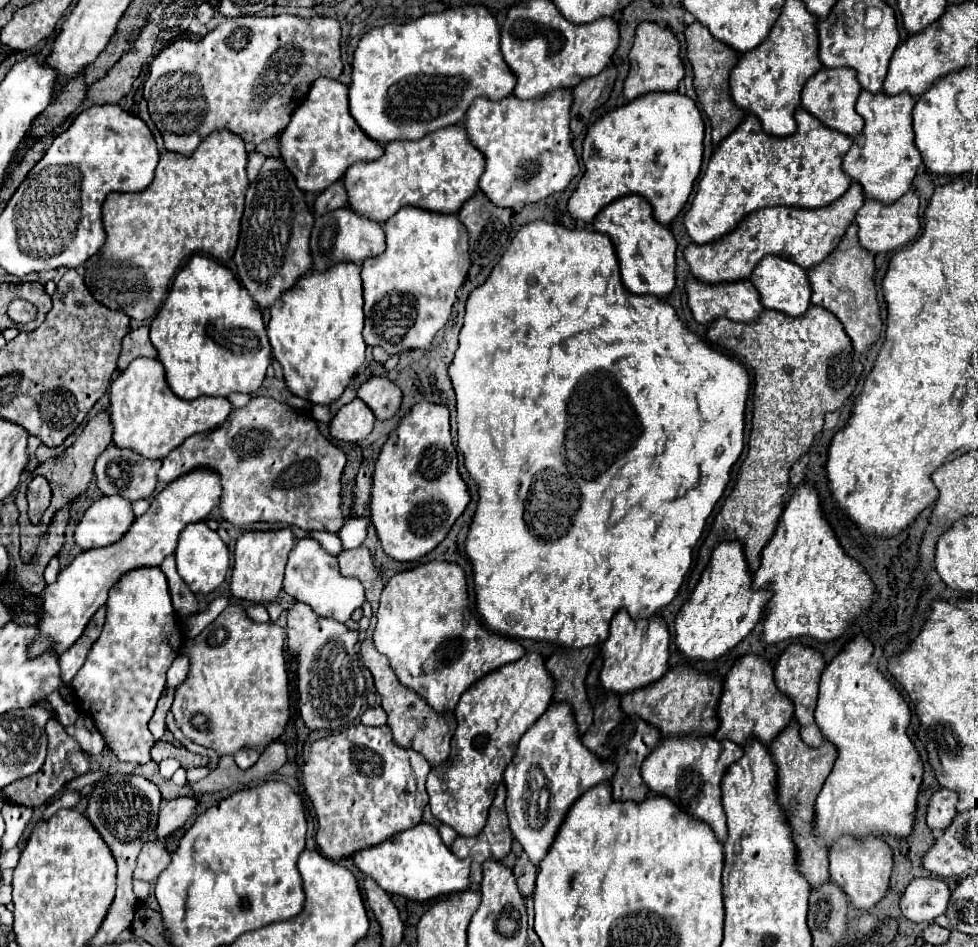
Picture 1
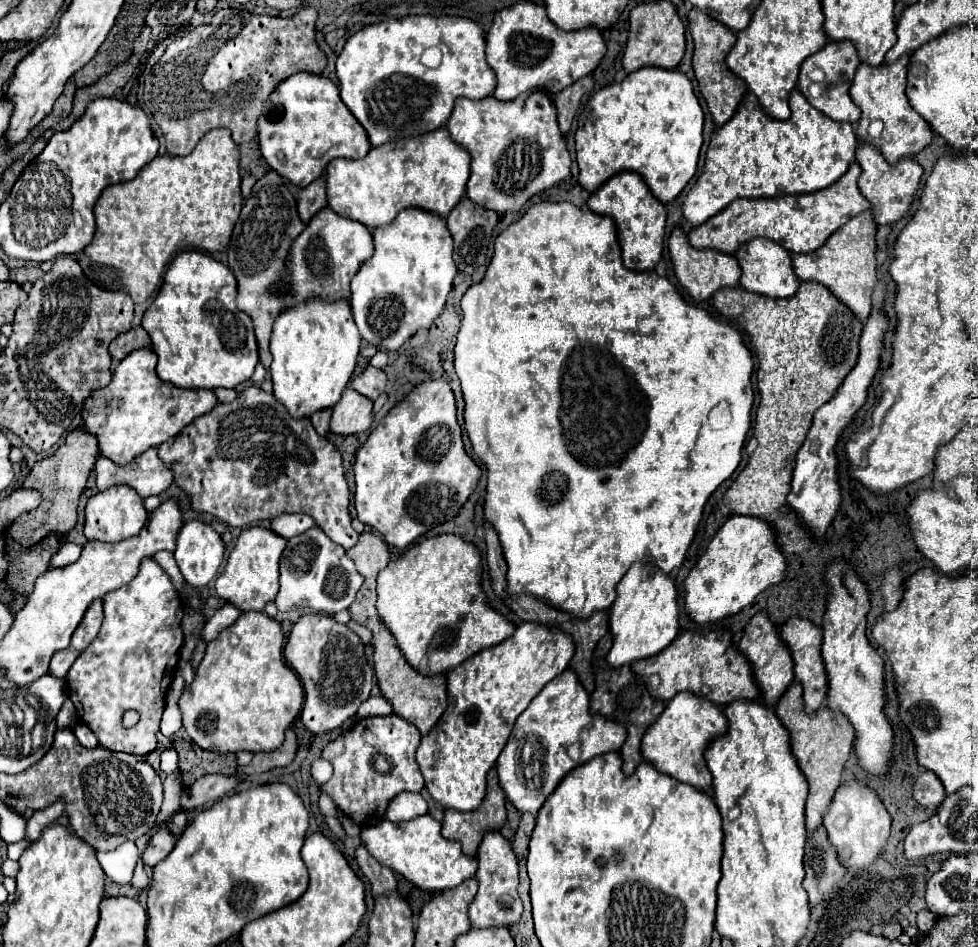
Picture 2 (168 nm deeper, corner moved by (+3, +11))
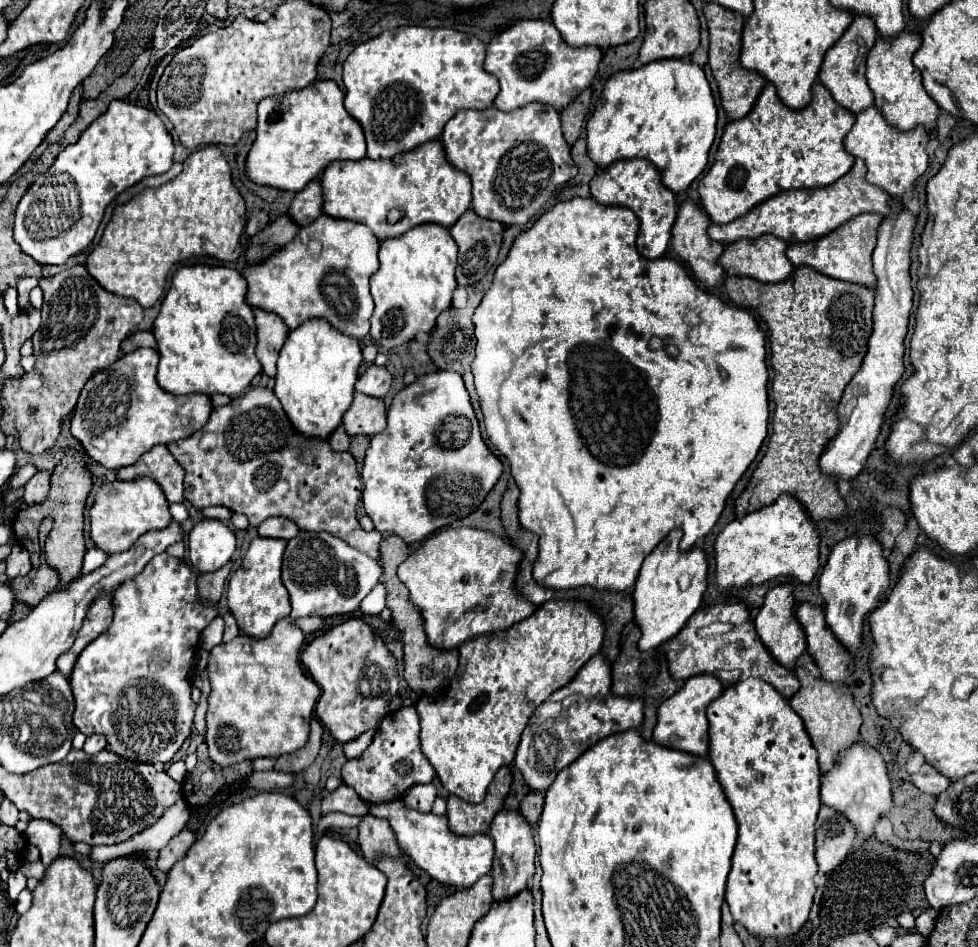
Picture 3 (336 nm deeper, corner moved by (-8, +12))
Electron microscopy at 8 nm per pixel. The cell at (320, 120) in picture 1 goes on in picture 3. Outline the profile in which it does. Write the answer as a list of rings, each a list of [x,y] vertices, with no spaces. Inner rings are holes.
[[[315,81],[309,87],[295,89],[287,95],[273,95],[259,103],[259,123],[257,123],[257,139],[247,157],[247,173],[251,181],[261,185],[271,185],[277,189],[301,191],[309,181],[317,179],[327,163],[337,159],[351,159],[359,161],[367,153],[367,143],[363,139],[363,129],[355,123],[355,117],[347,113],[343,107],[343,91],[335,81]]]

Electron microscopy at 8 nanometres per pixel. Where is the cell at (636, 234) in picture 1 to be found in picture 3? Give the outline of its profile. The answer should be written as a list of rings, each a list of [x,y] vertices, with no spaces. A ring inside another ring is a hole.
[[[645,159],[617,161],[605,171],[599,171],[591,179],[589,187],[597,203],[629,207],[637,215],[641,223],[637,235],[637,251],[645,259],[659,259],[665,255],[671,241],[671,229],[677,217],[677,203],[675,203],[675,193],[671,193],[665,185],[661,185],[661,173],[653,167],[653,163]]]

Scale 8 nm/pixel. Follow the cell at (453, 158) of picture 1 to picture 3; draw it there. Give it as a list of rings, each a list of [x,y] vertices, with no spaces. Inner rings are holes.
[[[439,139],[427,141],[407,153],[393,155],[387,161],[385,159],[375,161],[367,157],[361,161],[333,161],[323,171],[321,183],[323,183],[323,199],[325,199],[323,211],[331,217],[343,217],[349,221],[365,223],[379,237],[379,241],[387,237],[403,235],[405,231],[421,223],[439,223],[443,227],[451,227],[455,219],[459,219],[471,207],[471,179],[467,179],[463,171],[455,171],[455,167],[451,167],[451,163],[443,159],[443,145],[439,143]],[[393,209],[401,211],[401,219],[395,223],[387,219],[389,211]]]

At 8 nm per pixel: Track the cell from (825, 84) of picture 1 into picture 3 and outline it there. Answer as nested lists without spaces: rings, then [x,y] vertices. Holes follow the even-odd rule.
[[[855,17],[849,29],[843,33],[843,37],[823,57],[823,63],[819,69],[819,81],[831,91],[833,99],[841,107],[849,109],[851,113],[861,113],[873,103],[873,93],[865,79],[865,59],[869,51],[873,49],[875,41],[877,41],[877,35],[875,35],[875,25],[871,23],[871,19]]]

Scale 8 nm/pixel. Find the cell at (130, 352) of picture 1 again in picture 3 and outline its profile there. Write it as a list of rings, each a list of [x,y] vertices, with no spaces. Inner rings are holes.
[[[135,331],[127,335],[127,339],[121,343],[123,353],[131,353],[139,347],[153,347],[155,349],[155,335],[151,331]]]

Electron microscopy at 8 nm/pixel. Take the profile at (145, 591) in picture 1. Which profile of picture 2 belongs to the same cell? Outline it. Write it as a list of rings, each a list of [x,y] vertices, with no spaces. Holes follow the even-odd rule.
[[[152,558],[142,560],[136,578],[130,584],[104,596],[102,628],[92,644],[76,658],[66,676],[66,682],[78,718],[96,734],[100,746],[108,748],[110,752],[126,752],[144,758],[156,750],[156,734],[160,730],[160,718],[166,704],[166,690],[174,678],[178,666],[178,650],[184,642],[182,616],[184,608],[170,576]],[[126,710],[136,710],[140,714],[138,724],[132,728],[122,726],[122,716]]]

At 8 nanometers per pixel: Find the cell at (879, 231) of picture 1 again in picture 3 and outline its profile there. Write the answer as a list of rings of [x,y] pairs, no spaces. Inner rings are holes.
[[[867,107],[855,117],[855,125],[845,137],[845,149],[853,157],[861,157],[867,165],[867,181],[871,185],[881,187],[893,199],[903,201],[905,195],[913,189],[913,183],[925,173],[929,165],[929,157],[925,151],[927,145],[927,131],[917,127],[909,133],[899,133],[887,125],[883,115],[875,111],[875,107]]]

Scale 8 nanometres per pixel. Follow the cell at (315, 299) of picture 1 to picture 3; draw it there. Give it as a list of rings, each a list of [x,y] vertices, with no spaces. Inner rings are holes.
[[[311,319],[311,323],[303,323],[299,331],[289,333],[279,353],[273,391],[297,431],[323,439],[331,435],[353,401],[353,385],[359,377],[361,361],[361,341],[339,335],[339,331],[327,327],[323,319]]]

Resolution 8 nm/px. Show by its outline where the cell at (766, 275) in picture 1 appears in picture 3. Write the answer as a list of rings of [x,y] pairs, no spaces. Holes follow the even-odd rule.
[[[763,235],[757,239],[743,239],[727,245],[725,253],[719,257],[719,263],[727,271],[727,275],[751,277],[761,283],[783,283],[789,281],[795,273],[795,267],[787,259],[787,243],[775,235]]]

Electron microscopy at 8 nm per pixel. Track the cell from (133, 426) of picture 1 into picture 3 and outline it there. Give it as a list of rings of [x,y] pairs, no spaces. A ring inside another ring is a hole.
[[[137,349],[87,381],[71,417],[71,433],[81,441],[89,459],[109,469],[121,469],[133,465],[151,447],[187,439],[205,427],[213,411],[211,397],[203,393],[171,395],[163,391],[157,383],[157,365],[159,353],[155,349]]]

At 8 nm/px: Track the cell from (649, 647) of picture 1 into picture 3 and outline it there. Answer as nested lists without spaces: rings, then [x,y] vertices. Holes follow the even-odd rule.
[[[673,529],[643,561],[643,567],[639,571],[635,591],[633,591],[633,615],[635,623],[641,629],[641,639],[637,643],[639,651],[649,651],[665,641],[673,639],[685,623],[691,619],[691,615],[699,609],[703,593],[707,589],[707,563],[705,553],[697,547],[691,551],[679,549],[681,533],[679,529]]]

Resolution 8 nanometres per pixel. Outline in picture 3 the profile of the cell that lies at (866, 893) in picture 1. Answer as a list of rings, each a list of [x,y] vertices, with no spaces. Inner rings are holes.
[[[857,741],[843,753],[837,767],[821,777],[821,803],[845,815],[861,839],[873,837],[875,823],[893,807],[893,791],[883,757],[875,749]]]

